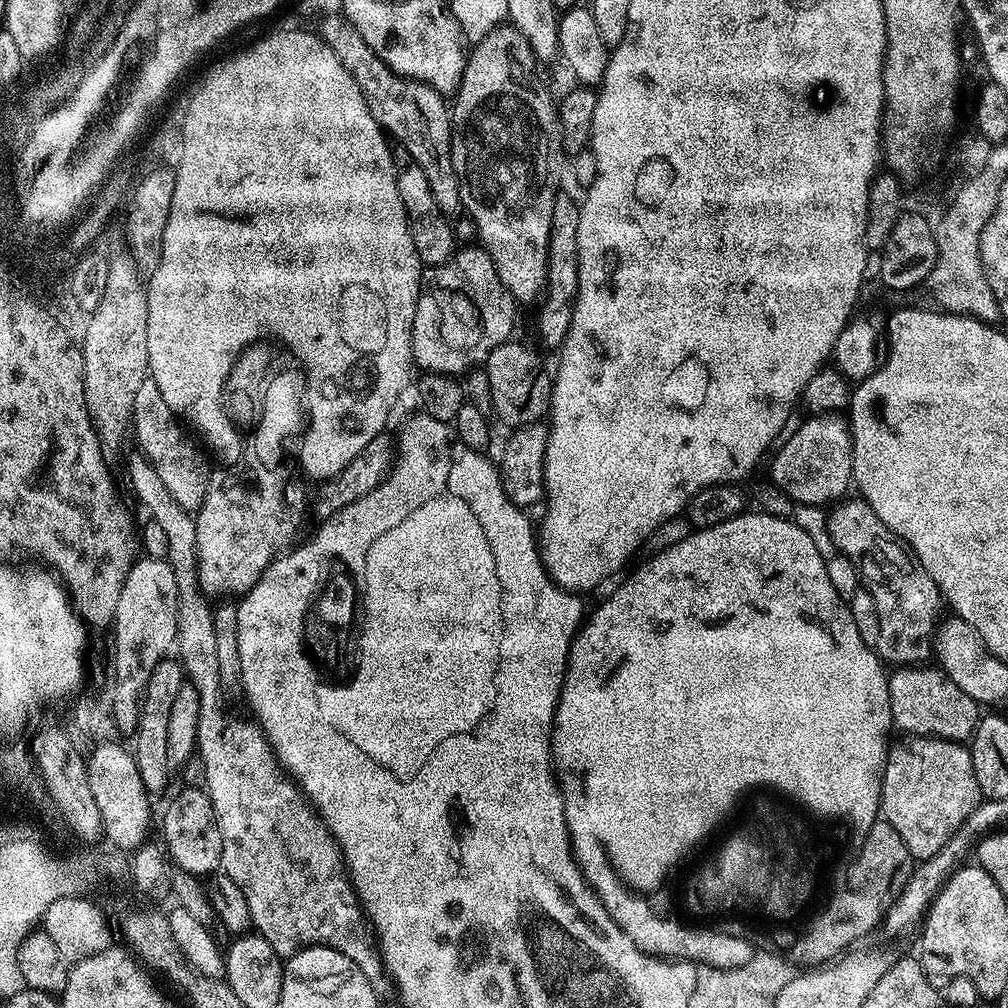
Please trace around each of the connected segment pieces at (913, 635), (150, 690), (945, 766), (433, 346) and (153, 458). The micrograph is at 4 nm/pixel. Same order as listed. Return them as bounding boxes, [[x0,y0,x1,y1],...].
[[827,498,942,666],[130,658,185,794],[880,734,982,862],[412,246,517,374],[130,378,210,510]]

